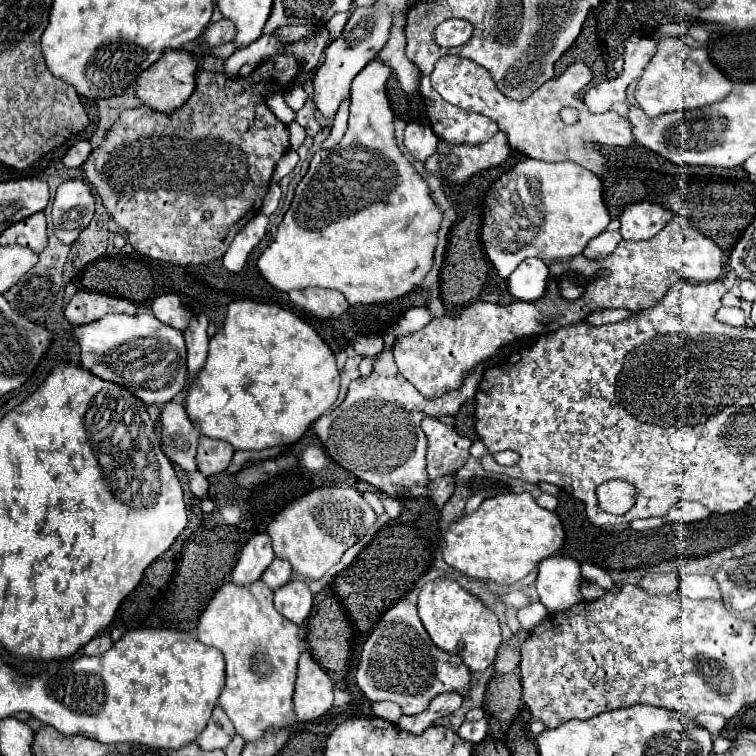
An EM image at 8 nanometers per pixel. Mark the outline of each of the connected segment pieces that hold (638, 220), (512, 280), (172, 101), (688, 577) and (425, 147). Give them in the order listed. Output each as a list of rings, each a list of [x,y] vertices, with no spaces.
[[[634,202],[628,204],[620,216],[620,234],[624,240],[650,240],[670,222],[670,218],[672,212],[656,202]]]
[[[526,258],[508,278],[508,292],[522,302],[538,300],[548,282],[548,268],[540,258]]]
[[[186,48],[180,50],[164,50],[164,54],[140,74],[138,78],[138,98],[142,104],[168,114],[174,108],[180,108],[188,96],[194,92],[194,80],[196,80],[196,58]]]
[[[682,574],[678,590],[694,600],[704,600],[704,598],[720,600],[720,590],[716,580],[706,574]]]
[[[408,122],[406,132],[404,132],[404,144],[416,160],[424,162],[426,158],[430,158],[436,152],[438,136],[434,134],[434,130],[430,126],[424,126],[418,122]]]

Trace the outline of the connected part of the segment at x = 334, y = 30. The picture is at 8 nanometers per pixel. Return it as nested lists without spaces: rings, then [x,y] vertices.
[[[348,11],[341,13],[341,15],[337,15],[336,13],[330,20],[328,20],[326,26],[328,26],[328,32],[330,32],[330,42],[336,40],[336,38],[342,34],[350,15],[351,14]]]

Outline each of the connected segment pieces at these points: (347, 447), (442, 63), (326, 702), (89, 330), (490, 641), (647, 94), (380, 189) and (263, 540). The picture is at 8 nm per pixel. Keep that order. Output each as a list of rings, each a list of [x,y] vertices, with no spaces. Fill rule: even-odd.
[[[392,350],[380,352],[370,376],[354,380],[344,402],[314,422],[314,432],[324,442],[328,454],[360,480],[372,484],[388,496],[400,498],[398,494],[406,494],[406,498],[424,498],[430,502],[430,506],[442,510],[454,494],[456,476],[450,474],[438,480],[428,478],[426,436],[420,422],[424,414],[432,418],[456,416],[460,406],[474,398],[482,372],[482,364],[474,366],[472,372],[466,372],[460,388],[452,390],[450,394],[446,392],[446,396],[440,398],[426,398],[398,372]]]
[[[442,56],[432,72],[432,86],[450,104],[468,112],[484,114],[490,120],[494,120],[500,132],[506,134],[506,140],[512,150],[544,162],[572,160],[594,174],[602,174],[606,170],[606,158],[602,154],[602,148],[630,146],[634,144],[634,136],[626,118],[618,116],[614,110],[608,110],[604,114],[592,114],[586,108],[586,104],[574,96],[580,92],[580,88],[584,88],[590,82],[590,76],[592,76],[590,68],[584,62],[576,62],[568,66],[564,74],[542,84],[536,92],[530,94],[530,98],[512,100],[496,88],[486,68],[474,64],[468,58]],[[566,106],[572,106],[578,110],[578,122],[572,126],[564,124],[560,118],[560,110]],[[596,144],[602,144],[602,146],[596,150]]]
[[[306,650],[298,660],[298,678],[294,690],[294,714],[298,722],[310,722],[326,714],[332,706],[334,686],[330,676],[314,662]]]
[[[152,314],[102,316],[102,320],[74,326],[72,336],[80,346],[84,370],[130,390],[144,404],[166,404],[186,388],[184,336],[180,330],[162,324]]]
[[[436,578],[428,582],[418,596],[418,616],[430,634],[432,642],[450,654],[458,654],[472,672],[486,670],[500,648],[500,624],[492,608],[488,608],[478,596],[462,588],[452,578]]]
[[[664,38],[658,42],[656,54],[644,68],[634,98],[648,116],[660,116],[674,110],[694,110],[714,104],[732,92],[732,82],[708,60],[704,48],[688,48],[678,38]]]
[[[372,60],[352,82],[352,104],[350,104],[350,120],[348,120],[348,128],[344,132],[344,138],[340,140],[340,144],[334,150],[318,150],[312,160],[310,160],[310,168],[306,172],[306,176],[300,180],[300,184],[296,186],[296,196],[290,204],[290,210],[286,212],[282,224],[278,226],[278,236],[276,240],[262,252],[262,256],[258,258],[258,270],[262,272],[262,276],[278,290],[294,290],[294,288],[308,288],[308,286],[320,286],[320,288],[330,288],[330,290],[338,290],[346,296],[348,304],[356,306],[356,304],[382,304],[382,302],[390,302],[396,300],[400,296],[406,296],[408,292],[412,292],[422,280],[424,276],[430,272],[432,264],[434,264],[434,250],[438,244],[438,230],[440,230],[440,222],[444,220],[444,210],[432,200],[430,196],[430,186],[426,182],[426,178],[422,178],[414,166],[410,164],[408,158],[404,158],[404,154],[400,152],[398,144],[396,144],[396,134],[394,134],[394,114],[390,110],[388,98],[386,98],[386,90],[384,84],[388,80],[388,76],[392,74],[390,68],[386,68],[382,62]]]
[[[258,532],[250,536],[250,540],[244,544],[238,564],[232,572],[232,580],[236,584],[252,584],[260,580],[262,572],[270,566],[272,560],[274,560],[274,552],[270,544],[270,536],[266,532]]]

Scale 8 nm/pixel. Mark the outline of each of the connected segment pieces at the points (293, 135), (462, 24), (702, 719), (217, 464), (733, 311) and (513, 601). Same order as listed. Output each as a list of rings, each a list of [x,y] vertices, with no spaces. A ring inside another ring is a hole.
[[[292,122],[288,126],[288,130],[290,130],[290,148],[292,150],[298,150],[302,146],[304,138],[306,138],[306,132],[304,132],[304,128],[298,122]]]
[[[446,20],[442,24],[438,24],[436,32],[434,32],[434,42],[440,48],[454,48],[454,46],[462,46],[470,40],[472,34],[472,24],[466,20]]]
[[[700,714],[696,720],[694,720],[698,726],[706,728],[712,736],[716,736],[722,728],[724,728],[724,718],[722,716],[716,716],[716,714]]]
[[[200,436],[196,466],[204,476],[212,476],[228,468],[228,464],[232,462],[232,454],[234,454],[234,448],[224,440],[212,440],[212,438]]]
[[[721,307],[716,312],[716,320],[728,326],[746,326],[746,316],[741,308]]]
[[[510,592],[504,596],[504,602],[506,606],[516,606],[516,608],[522,608],[526,604],[530,604],[530,598],[524,594],[524,592]]]

